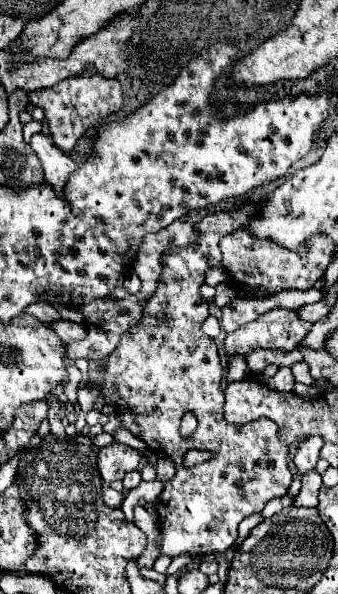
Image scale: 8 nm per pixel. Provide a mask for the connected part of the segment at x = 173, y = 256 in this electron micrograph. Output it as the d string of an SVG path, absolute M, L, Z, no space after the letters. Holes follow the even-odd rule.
M240 208L232 214L228 212L214 212L204 216L196 228L202 232L202 240L198 244L186 246L186 248L174 248L164 254L164 272L158 282L156 294L150 298L144 318L140 320L138 326L134 326L128 334L124 334L120 346L106 358L106 376L102 382L102 394L106 396L108 404L114 404L118 408L120 420L128 422L132 420L132 434L138 438L146 438L146 444L156 450L168 454L176 462L176 476L164 486L160 498L156 500L156 512L158 512L158 524L164 532L162 538L162 552L168 554L170 558L176 558L178 554L214 554L214 552L224 552L230 548L238 536L238 524L252 516L258 514L264 504L272 498L284 496L290 482L292 474L286 464L286 454L288 446L280 442L276 428L276 422L270 418L258 418L252 420L250 424L230 424L224 422L224 390L220 388L222 380L222 366L218 358L218 348L216 342L208 336L202 334L200 326L208 318L208 302L204 302L198 294L200 284L204 282L204 272L210 266L216 266L222 262L222 252L220 252L220 240L232 232L238 230L246 224L244 218L252 214L254 208ZM184 412L194 412L198 418L198 428L194 436L182 438L180 436L180 420ZM198 448L198 450L208 450L214 456L198 466L186 468L182 466L182 456L186 450Z

